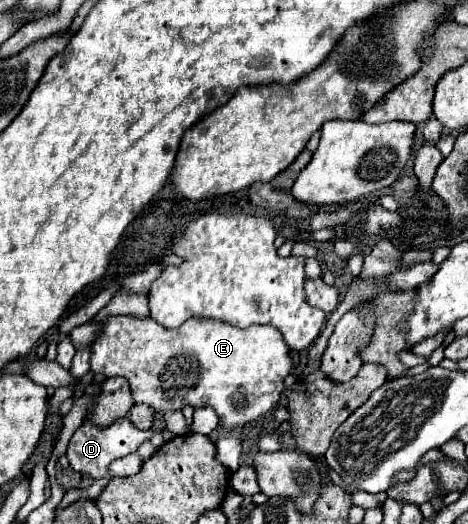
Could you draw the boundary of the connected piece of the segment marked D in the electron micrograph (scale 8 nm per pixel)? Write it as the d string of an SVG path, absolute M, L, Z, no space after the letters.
M126 417L124 419L118 419L114 421L110 427L106 429L98 429L94 427L90 421L84 421L78 431L74 433L74 437L70 439L68 443L68 461L72 465L72 469L78 469L80 473L86 473L90 475L92 479L102 479L108 475L108 467L114 459L118 457L124 457L126 453L134 453L138 449L138 445L146 439L152 439L154 437L154 429L148 429L148 431L140 431L136 429Z

